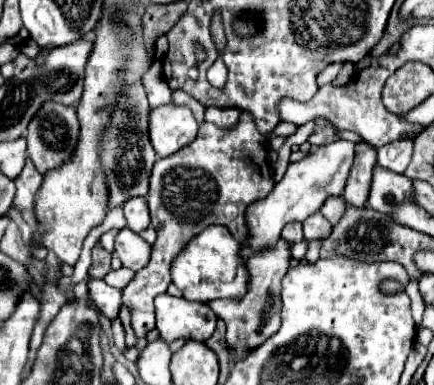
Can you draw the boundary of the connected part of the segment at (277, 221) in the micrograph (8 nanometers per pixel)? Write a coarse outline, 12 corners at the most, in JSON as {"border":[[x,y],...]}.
{"border":[[355,143],[313,147],[247,209],[243,259],[341,195]]}

